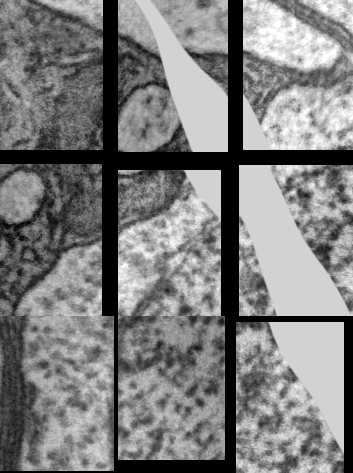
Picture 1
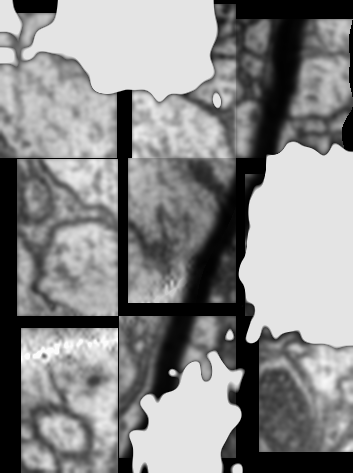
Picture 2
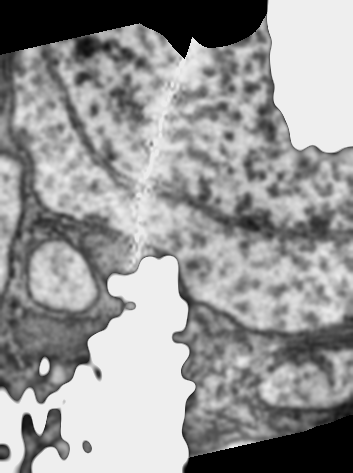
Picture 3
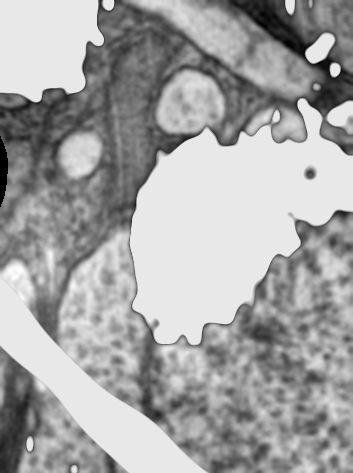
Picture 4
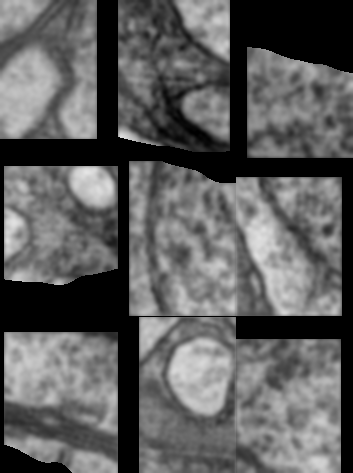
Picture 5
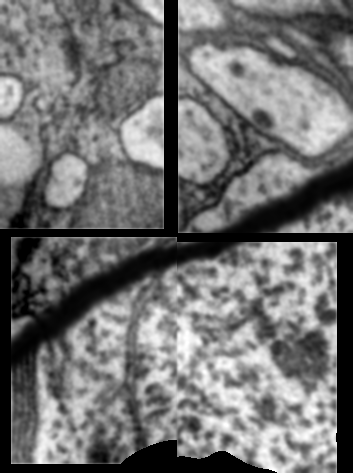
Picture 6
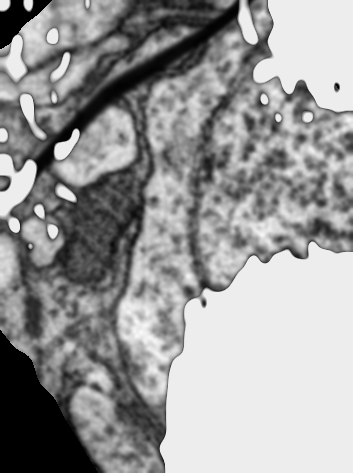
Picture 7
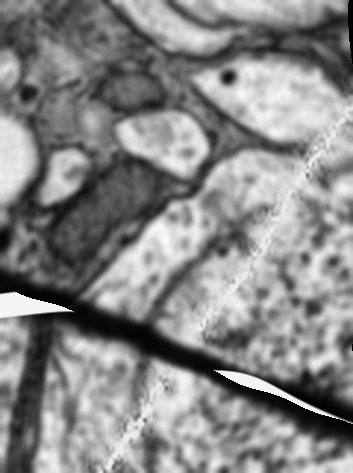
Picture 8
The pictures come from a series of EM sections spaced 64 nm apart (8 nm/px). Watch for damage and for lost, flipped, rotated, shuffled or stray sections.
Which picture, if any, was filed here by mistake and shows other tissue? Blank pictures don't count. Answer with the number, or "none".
2

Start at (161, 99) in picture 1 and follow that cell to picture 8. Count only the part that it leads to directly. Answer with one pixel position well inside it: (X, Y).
(172, 141)

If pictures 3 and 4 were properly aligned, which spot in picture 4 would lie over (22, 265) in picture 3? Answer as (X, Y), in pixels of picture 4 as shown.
(209, 69)

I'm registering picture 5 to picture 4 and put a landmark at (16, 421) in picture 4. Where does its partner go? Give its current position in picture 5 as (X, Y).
(86, 433)

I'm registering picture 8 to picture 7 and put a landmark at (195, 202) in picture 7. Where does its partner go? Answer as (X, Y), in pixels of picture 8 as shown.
(194, 259)

